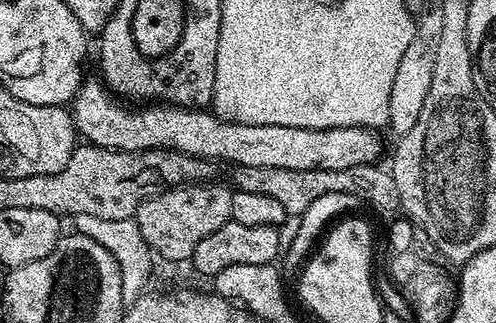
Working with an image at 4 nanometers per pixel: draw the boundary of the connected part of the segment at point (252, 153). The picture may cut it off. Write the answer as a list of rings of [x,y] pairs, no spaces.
[[[83,81],[74,94],[74,129],[91,146],[109,150],[179,150],[197,158],[230,162],[235,166],[264,168],[266,162],[266,124],[227,122],[206,108],[169,104],[127,104],[116,100],[101,81]]]

